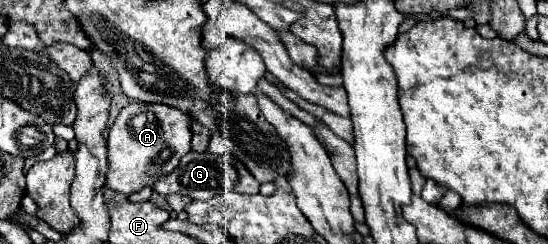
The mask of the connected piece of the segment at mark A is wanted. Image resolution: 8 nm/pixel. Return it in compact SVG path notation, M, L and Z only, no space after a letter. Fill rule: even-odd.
M133 102L125 106L109 128L109 172L105 186L129 196L143 186L169 176L181 156L191 150L191 120L185 112L165 104Z

